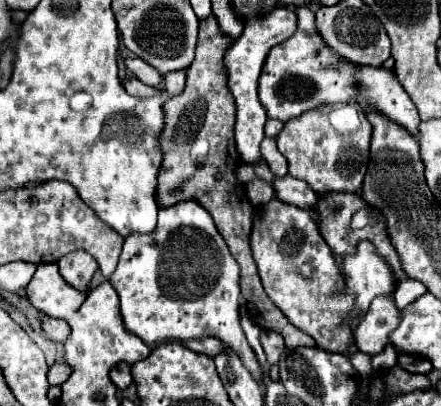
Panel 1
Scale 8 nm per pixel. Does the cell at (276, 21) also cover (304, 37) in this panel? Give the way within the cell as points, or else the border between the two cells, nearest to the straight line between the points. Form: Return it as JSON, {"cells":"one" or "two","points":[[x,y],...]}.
{"cells":"two","points":[[263,105],[258,99],[259,76],[261,75],[265,58],[267,58],[271,48],[288,40],[297,31],[298,18],[295,8]]}

